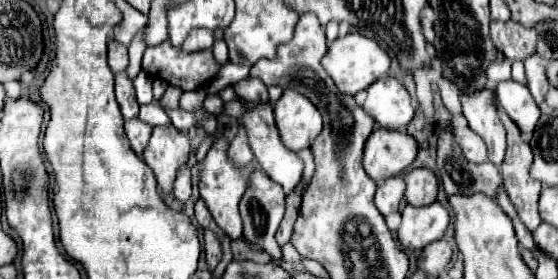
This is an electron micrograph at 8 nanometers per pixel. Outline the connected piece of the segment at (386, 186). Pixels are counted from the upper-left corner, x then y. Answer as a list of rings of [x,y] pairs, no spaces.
[[[393,176],[393,178],[383,180],[381,184],[377,184],[375,206],[379,208],[379,212],[383,216],[387,216],[389,212],[399,210],[399,204],[403,200],[403,190],[405,190],[405,182],[403,182],[401,176]]]

